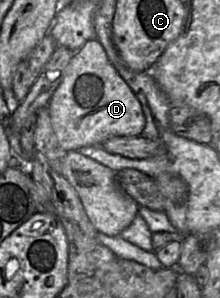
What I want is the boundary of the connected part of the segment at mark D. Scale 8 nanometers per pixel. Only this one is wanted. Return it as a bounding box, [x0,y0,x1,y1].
[47,39,146,152]

